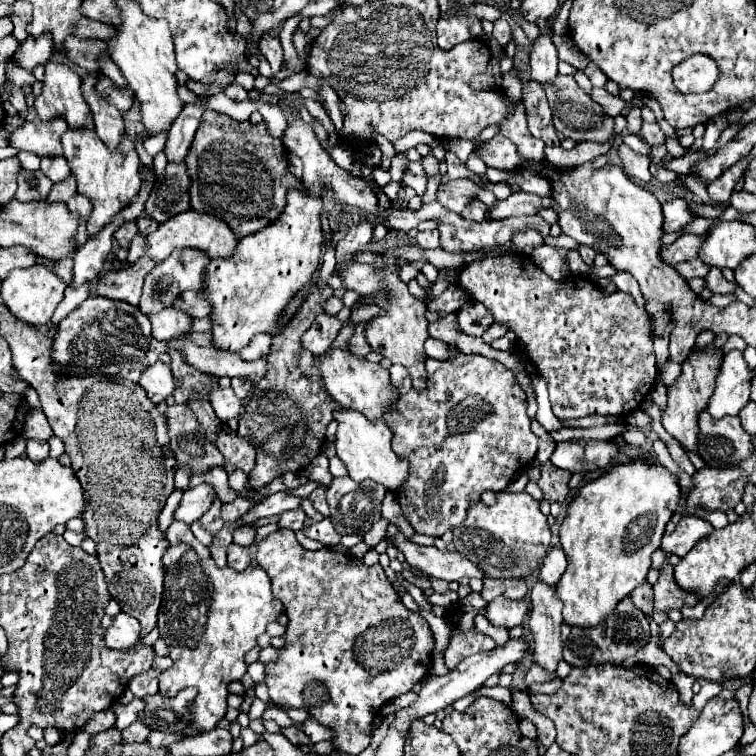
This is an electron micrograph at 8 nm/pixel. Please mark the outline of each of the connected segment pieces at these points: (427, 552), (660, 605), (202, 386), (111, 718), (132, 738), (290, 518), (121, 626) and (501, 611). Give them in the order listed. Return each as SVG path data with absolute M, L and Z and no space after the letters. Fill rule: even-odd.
M396 535L394 545L398 547L398 551L402 551L406 555L406 561L410 567L420 567L424 573L444 579L444 581L458 581L462 577L476 577L476 579L484 579L482 569L478 569L478 565L474 565L472 561L468 561L466 557L462 557L456 551L440 551L436 547L422 547L422 545L414 545L410 541L404 539L404 535Z
M668 563L660 571L660 579L654 585L654 593L656 593L656 601L654 601L656 611L680 609L682 605L694 605L696 599L698 599L694 593L686 593L676 583L674 573L672 573L672 565L668 565Z
M170 351L170 357L172 357L170 369L174 373L174 383L176 383L172 397L174 397L176 403L186 403L190 399L198 399L202 393L206 393L214 387L214 377L200 373L198 369L192 369L182 359L180 353Z
M102 711L102 713L96 713L82 731L92 735L92 733L100 733L100 731L110 729L114 723L116 723L116 715L112 711Z
M134 721L128 729L122 731L122 737L124 737L124 743L142 743L148 739L150 731L152 729L144 721Z
M294 509L294 511L286 511L282 513L282 519L280 519L280 527L284 529L290 529L294 533L298 533L302 529L302 523L306 519L306 513L304 509Z
M118 613L112 625L104 629L104 643L110 649L130 649L130 645L134 645L140 639L138 633L140 623L126 613Z
M496 597L490 605L488 605L488 613L486 613L486 619L492 623L492 625L500 625L500 627L514 627L514 625L520 625L524 621L524 615L528 613L530 605L528 601L510 601L506 597Z

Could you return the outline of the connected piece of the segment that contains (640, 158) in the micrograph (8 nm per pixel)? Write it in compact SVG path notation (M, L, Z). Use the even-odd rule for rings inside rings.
M620 145L618 147L618 155L620 155L620 161L622 161L622 167L626 171L626 175L636 181L636 183L650 183L652 177L650 177L650 157L642 155L642 153L636 153L632 151L628 145Z

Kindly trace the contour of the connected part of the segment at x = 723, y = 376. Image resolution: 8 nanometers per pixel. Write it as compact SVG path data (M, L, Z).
M728 351L716 375L716 389L710 397L708 411L712 417L738 413L750 401L750 369L740 351Z

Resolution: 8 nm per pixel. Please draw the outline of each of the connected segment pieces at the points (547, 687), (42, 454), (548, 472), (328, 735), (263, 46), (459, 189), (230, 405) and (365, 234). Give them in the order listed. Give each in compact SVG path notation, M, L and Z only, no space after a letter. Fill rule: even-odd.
M556 677L556 679L548 681L548 683L534 683L534 685L528 689L528 693L530 693L530 695L532 695L532 693L556 693L556 691L560 689L560 685L562 685L562 679Z
M28 439L26 441L26 457L30 459L30 461L34 461L34 463L40 463L40 461L44 461L46 457L48 457L48 443L44 443L44 441L34 441L34 439Z
M546 461L542 465L542 477L538 481L538 485L544 491L544 499L548 503L554 503L554 501L562 503L570 493L570 487L568 487L570 477L572 477L572 473L566 473L564 469L558 469L550 461Z
M306 719L304 721L304 733L310 737L312 743L318 743L318 741L324 741L324 739L332 739L332 731L322 727L314 719Z
M264 35L260 39L260 53L266 57L266 61L270 63L272 71L278 73L282 69L282 63L284 63L284 57L282 57L282 45L278 41L278 37L274 35Z
M456 179L456 181L446 181L438 187L436 201L444 207L448 207L454 213L462 213L470 201L474 201L474 191L480 187L468 179Z
M232 387L212 389L210 391L210 405L220 421L228 421L240 413L240 399L234 395Z
M358 223L348 231L348 235L336 245L336 259L344 263L346 259L352 261L356 251L362 251L372 241L372 223Z

